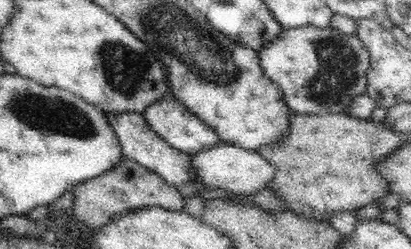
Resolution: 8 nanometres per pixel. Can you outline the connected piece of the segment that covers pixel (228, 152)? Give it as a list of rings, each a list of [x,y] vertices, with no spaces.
[[[223,143],[197,154],[190,154],[193,166],[199,178],[213,188],[225,188],[235,195],[255,195],[267,187],[277,177],[277,167],[269,160],[263,159],[259,152],[243,149],[241,146],[232,146]]]

